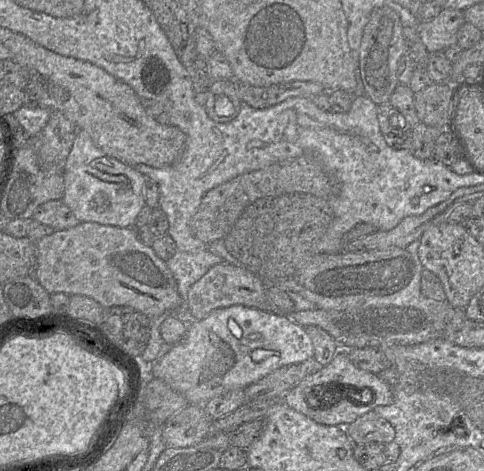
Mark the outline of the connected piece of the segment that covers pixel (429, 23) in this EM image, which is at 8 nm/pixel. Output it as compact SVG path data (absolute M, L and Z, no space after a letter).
M442 9L433 19L419 21L419 39L430 53L443 52L457 44L457 31L465 22L464 11Z

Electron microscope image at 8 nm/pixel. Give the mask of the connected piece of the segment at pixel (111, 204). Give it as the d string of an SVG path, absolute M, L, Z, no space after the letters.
M77 130L63 170L62 201L80 222L129 228L146 205L146 177L133 167L104 153L95 145L87 132Z

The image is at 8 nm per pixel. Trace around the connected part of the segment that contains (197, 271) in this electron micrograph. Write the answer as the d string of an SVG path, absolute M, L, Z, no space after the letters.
M204 250L197 253L177 251L165 262L177 283L185 317L185 301L190 287L212 266L225 261L222 257Z

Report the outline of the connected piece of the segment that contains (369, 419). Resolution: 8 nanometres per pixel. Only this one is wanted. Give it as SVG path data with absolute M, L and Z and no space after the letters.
M373 410L360 416L349 424L347 434L355 444L388 444L394 441L393 426Z

